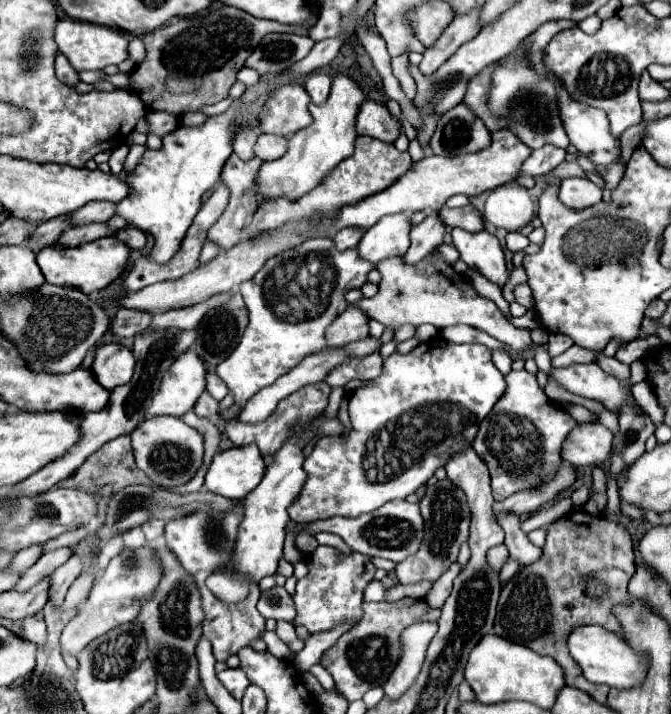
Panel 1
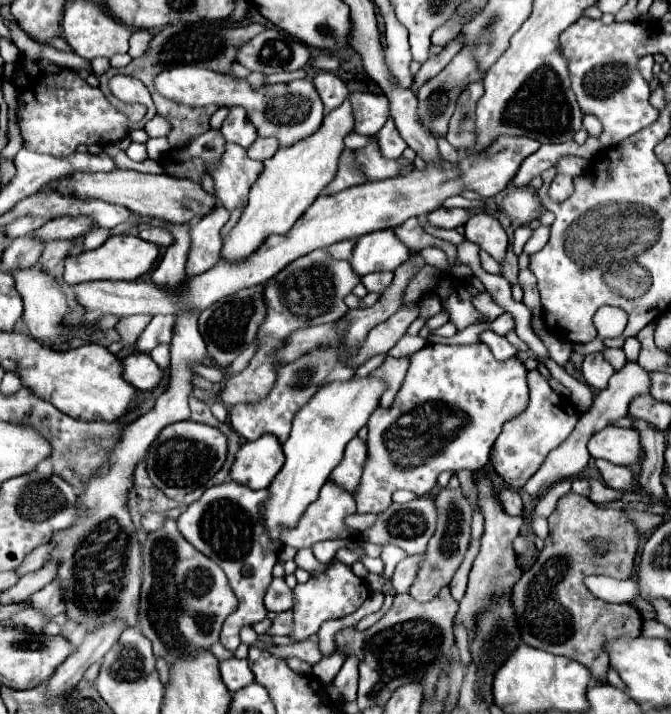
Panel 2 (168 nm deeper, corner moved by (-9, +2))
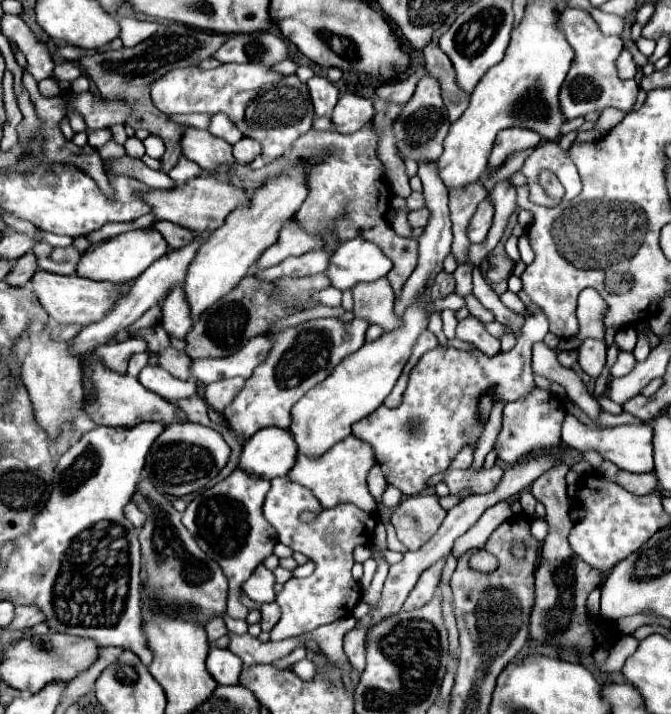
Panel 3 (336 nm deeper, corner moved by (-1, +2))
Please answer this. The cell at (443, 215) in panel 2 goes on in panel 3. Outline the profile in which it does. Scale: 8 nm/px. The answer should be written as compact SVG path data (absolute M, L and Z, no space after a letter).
M420 208L420 210L414 210L414 212L408 212L408 224L412 228L424 228L426 222L428 222L428 210L426 208Z

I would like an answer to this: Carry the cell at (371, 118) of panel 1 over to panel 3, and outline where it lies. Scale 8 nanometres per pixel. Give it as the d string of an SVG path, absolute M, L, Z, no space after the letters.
M344 94L338 100L338 106L334 106L334 112L330 116L334 128L342 134L354 134L358 132L366 122L374 118L374 106L372 100L360 98L356 94Z

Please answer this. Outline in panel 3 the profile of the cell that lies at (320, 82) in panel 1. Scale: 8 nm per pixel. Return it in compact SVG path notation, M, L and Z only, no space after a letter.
M314 76L308 80L308 90L316 116L328 116L338 102L338 88L328 78Z

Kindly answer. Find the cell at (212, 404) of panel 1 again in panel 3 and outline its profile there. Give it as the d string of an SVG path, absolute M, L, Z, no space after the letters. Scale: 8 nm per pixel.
M172 346L164 348L158 352L158 366L162 366L164 370L168 370L172 376L180 378L180 380L188 380L188 368L190 368L190 358L186 356L186 352L176 350Z

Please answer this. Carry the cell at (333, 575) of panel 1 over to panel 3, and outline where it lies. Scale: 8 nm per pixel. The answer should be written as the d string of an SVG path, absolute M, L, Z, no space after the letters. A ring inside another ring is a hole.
M288 476L272 480L272 488L264 502L264 516L276 528L278 540L282 544L290 546L294 552L306 554L316 564L316 570L308 578L288 580L284 584L284 590L276 596L282 616L274 626L274 630L270 632L270 640L276 642L300 636L322 624L330 624L338 618L350 616L362 596L360 584L350 576L354 564L352 552L356 546L372 542L376 516L366 514L364 510L358 510L358 506L350 504L338 504L326 510L310 494L310 490L304 490L302 486L290 482ZM302 512L312 512L314 520L304 522L300 518Z

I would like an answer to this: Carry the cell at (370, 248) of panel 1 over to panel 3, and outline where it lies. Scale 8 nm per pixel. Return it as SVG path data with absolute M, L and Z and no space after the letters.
M354 238L344 242L332 254L326 276L334 288L344 292L360 282L374 282L386 276L390 268L390 258L386 258L376 244L364 238Z

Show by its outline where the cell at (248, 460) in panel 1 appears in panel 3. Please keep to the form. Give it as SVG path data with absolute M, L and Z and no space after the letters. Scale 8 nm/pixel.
M262 428L258 434L246 440L240 458L240 468L250 476L278 478L286 476L296 462L296 442L294 436L284 428Z

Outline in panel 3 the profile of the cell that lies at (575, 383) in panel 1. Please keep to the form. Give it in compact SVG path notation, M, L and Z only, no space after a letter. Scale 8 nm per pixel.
M588 338L584 340L584 344L578 348L578 362L580 362L580 368L588 374L588 376L594 376L598 378L604 364L606 364L606 342L604 340L594 340L594 338Z

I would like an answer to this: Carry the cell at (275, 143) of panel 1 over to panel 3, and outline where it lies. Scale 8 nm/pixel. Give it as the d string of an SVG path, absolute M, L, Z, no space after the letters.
M242 138L240 142L234 144L234 158L240 164L250 164L258 154L260 154L260 144L250 138Z

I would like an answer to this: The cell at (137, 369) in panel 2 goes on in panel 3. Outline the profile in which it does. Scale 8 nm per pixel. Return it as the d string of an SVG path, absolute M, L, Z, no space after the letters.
M146 366L140 376L138 376L140 384L156 394L160 394L166 400L176 400L176 398L192 398L196 396L198 384L192 380L178 380L172 374L166 374L166 370L162 370L160 366Z

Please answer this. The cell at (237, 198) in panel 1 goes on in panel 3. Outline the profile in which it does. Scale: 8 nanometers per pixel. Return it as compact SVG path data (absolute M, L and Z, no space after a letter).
M184 126L180 146L182 154L196 162L206 174L214 174L222 164L236 164L232 156L232 146L226 140L212 136L208 130Z

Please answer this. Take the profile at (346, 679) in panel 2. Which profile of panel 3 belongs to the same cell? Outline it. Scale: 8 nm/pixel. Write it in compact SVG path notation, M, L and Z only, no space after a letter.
M358 626L348 630L344 636L344 652L356 670L364 670L366 666L364 640L366 640L366 628L358 628Z

